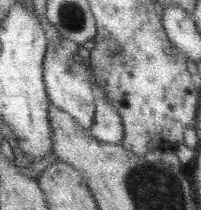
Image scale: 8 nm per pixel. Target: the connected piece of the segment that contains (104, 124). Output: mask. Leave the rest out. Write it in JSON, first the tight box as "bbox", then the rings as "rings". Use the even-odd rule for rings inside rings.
{"bbox":[89,80,124,144],"rings":[[[97,80],[92,81],[95,95],[96,111],[93,117],[93,124],[89,132],[93,138],[109,144],[121,144],[124,139],[124,128],[121,122],[121,115],[110,105],[108,92],[103,85],[97,85]]]}

